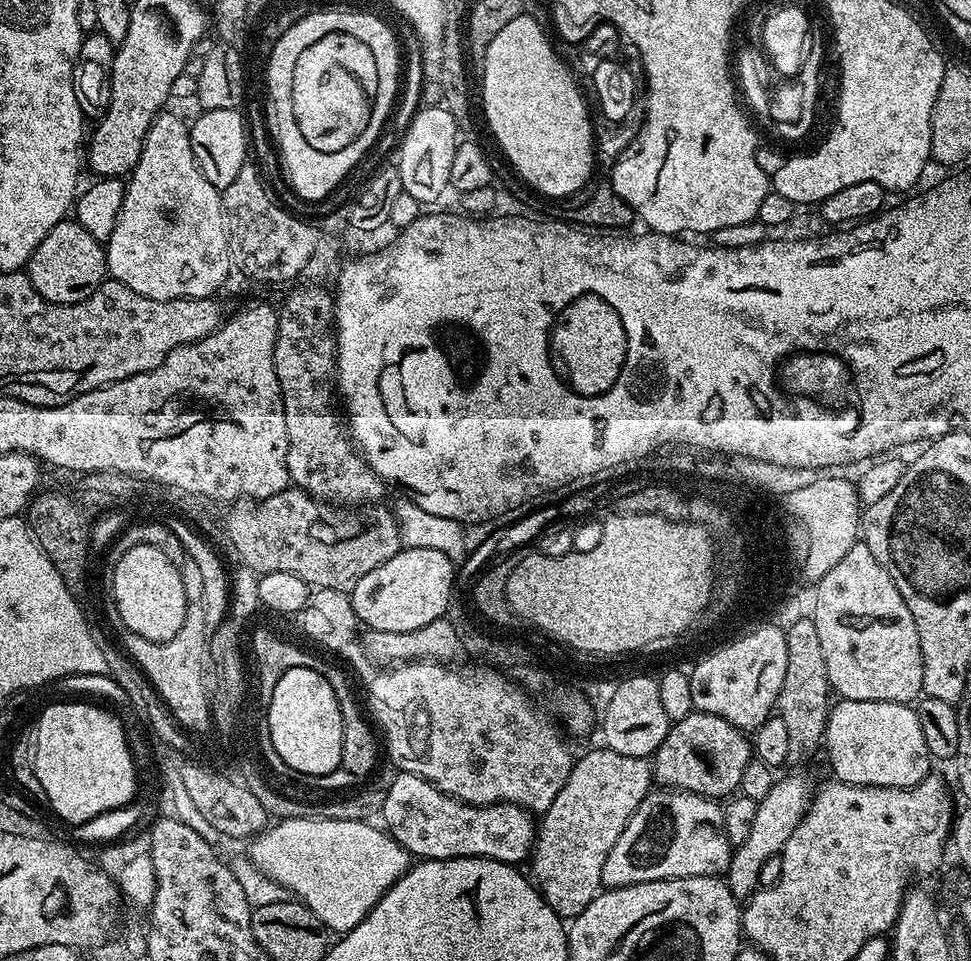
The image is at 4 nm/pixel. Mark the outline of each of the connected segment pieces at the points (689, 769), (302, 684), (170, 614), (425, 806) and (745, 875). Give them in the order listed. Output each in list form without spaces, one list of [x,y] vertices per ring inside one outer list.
[[[693,710],[689,716],[675,721],[669,727],[662,746],[651,757],[652,775],[657,785],[677,792],[693,792],[699,796],[709,798],[728,798],[739,789],[742,782],[742,770],[746,770],[748,761],[753,759],[754,753],[745,733],[738,728],[732,728],[722,718],[712,714]]]
[[[312,668],[286,670],[274,686],[269,708],[272,712],[273,748],[285,769],[293,768],[304,776],[315,778],[340,767],[344,729],[342,710],[330,682],[326,682],[322,674]]]
[[[136,544],[123,554],[113,572],[113,598],[116,600],[116,616],[120,624],[125,624],[134,634],[156,643],[165,643],[174,638],[178,630],[182,629],[187,612],[185,577],[180,571],[177,565],[170,562],[170,558],[166,558],[166,554],[162,554],[162,550],[158,550],[152,544]]]
[[[409,772],[396,774],[392,785],[387,786],[382,824],[388,835],[416,858],[485,856],[513,866],[529,859],[538,831],[533,813],[526,808],[517,804],[468,804],[439,792],[430,781]]]
[[[788,776],[777,779],[775,786],[766,794],[766,798],[758,801],[754,814],[754,826],[750,826],[750,835],[746,842],[735,845],[732,853],[732,861],[726,873],[728,888],[736,895],[737,900],[744,902],[753,892],[760,888],[758,874],[762,870],[766,858],[777,855],[784,851],[790,834],[798,826],[798,822],[808,809],[810,788],[800,776]]]

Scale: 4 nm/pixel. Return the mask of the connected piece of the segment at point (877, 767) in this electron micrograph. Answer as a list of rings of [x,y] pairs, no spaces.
[[[837,699],[828,709],[822,748],[828,751],[833,777],[842,784],[912,788],[930,772],[922,726],[918,726],[915,707],[908,704]]]

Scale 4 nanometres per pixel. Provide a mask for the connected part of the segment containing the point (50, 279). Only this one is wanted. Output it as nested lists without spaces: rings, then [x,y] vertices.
[[[65,218],[58,222],[58,226],[54,226],[54,230],[50,230],[50,234],[46,234],[46,238],[42,238],[42,242],[38,242],[27,262],[26,271],[34,290],[38,290],[42,298],[55,304],[77,304],[90,298],[90,294],[94,294],[94,290],[104,283],[108,276],[108,253],[105,245],[96,240],[90,230],[86,230],[74,218]]]

